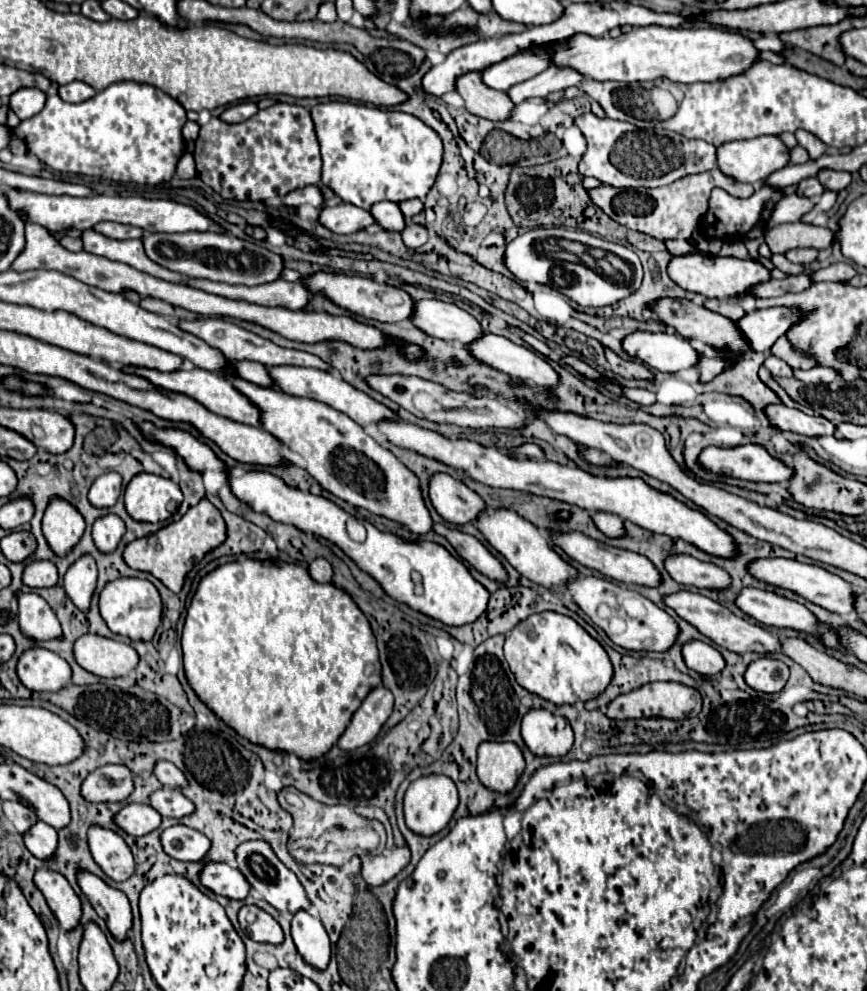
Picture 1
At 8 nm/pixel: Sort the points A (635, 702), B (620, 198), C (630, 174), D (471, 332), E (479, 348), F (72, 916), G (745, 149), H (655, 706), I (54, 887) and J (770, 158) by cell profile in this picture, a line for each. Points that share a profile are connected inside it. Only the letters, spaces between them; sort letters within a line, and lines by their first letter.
A H
B
C
D
E
F I
G J

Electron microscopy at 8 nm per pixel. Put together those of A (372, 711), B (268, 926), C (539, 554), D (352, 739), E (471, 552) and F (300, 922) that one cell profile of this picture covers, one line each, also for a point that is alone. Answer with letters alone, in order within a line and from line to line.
A D
B
C
E
F

